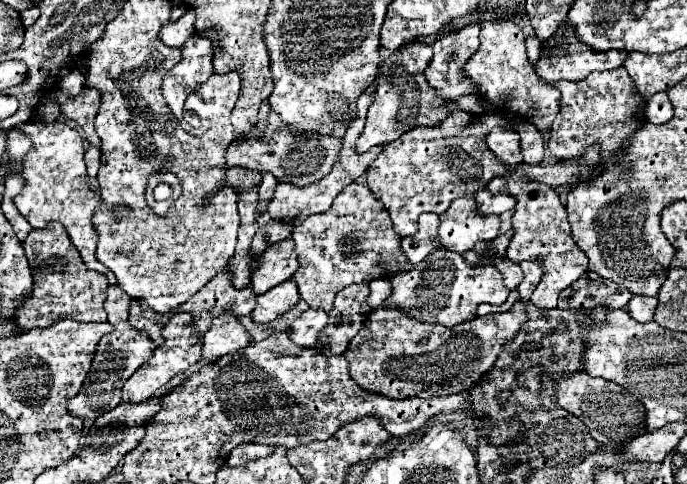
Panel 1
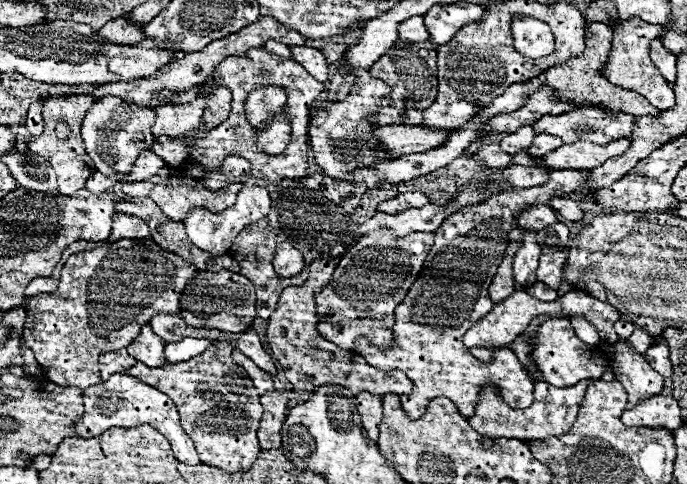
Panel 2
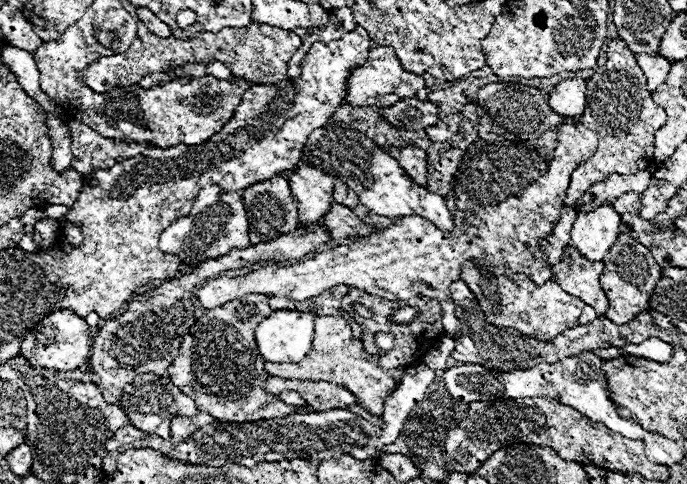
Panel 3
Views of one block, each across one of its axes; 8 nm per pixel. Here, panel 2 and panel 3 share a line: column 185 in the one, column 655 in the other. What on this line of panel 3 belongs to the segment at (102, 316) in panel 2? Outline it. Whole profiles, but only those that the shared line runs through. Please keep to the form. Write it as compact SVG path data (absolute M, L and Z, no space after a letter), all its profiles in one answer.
M620 234L614 246L604 256L604 270L600 274L600 284L608 296L608 310L606 318L614 324L628 324L638 314L648 312L650 296L662 278L662 266L652 258L650 250L644 248L638 240Z

